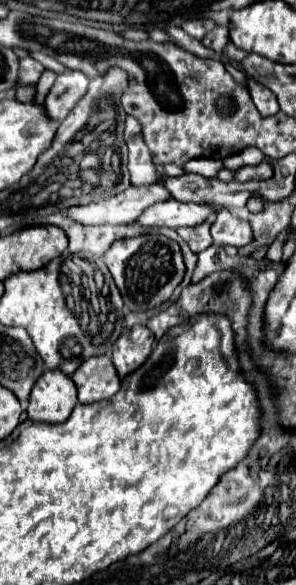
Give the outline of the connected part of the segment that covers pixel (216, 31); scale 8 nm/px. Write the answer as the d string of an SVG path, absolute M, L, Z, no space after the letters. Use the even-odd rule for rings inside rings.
M214 27L214 29L202 39L204 47L214 49L214 51L218 51L218 53L224 51L224 47L226 47L228 41L230 41L230 37L228 37L228 27Z

